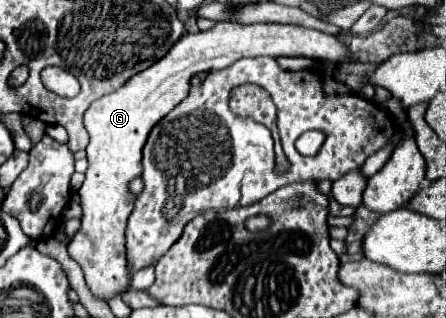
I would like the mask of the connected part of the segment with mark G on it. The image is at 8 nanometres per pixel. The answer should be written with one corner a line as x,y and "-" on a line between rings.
221,21
209,31
199,31
195,35
185,33
171,51
159,59
149,69
131,77
121,89
109,93
91,103
85,111
85,127
91,137
87,145
89,169
85,181
79,189
83,221
81,229
73,235
67,251
75,259
83,273
89,291
107,301
117,293
125,293
131,285
131,269
127,263
125,229
127,219
133,211
135,195
129,193
127,181
139,177
141,173
141,149
153,125
163,119
179,101
189,93
189,79
201,71
215,71
233,65
241,57
281,57
281,55
303,55
313,59
329,59
335,63
345,63
349,51
335,35
321,31
297,27
297,25
277,25
277,23
231,23

